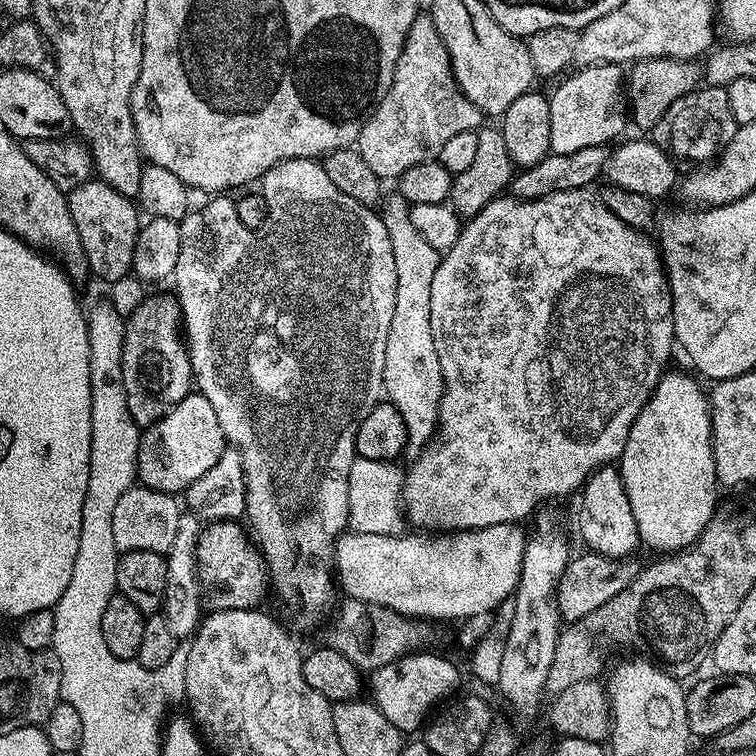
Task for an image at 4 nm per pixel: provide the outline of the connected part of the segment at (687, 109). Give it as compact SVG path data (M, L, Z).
M697 86L693 92L678 98L678 102L674 102L674 106L670 106L666 114L662 114L654 129L654 143L677 161L693 160L696 163L693 165L700 166L719 157L730 138L734 138L737 127L730 110L727 87Z

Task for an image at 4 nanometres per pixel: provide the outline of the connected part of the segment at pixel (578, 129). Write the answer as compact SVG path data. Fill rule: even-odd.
M589 64L587 66L581 67L576 71L573 71L571 74L565 75L563 79L559 81L559 83L561 82L561 84L558 85L557 88L553 90L553 92L550 92L550 95L548 96L548 101L550 102L550 146L552 147L552 152L557 152L558 154L574 154L576 150L586 150L588 146L598 146L599 144L603 144L605 146L611 145L613 143L613 141L611 142L611 140L614 139L615 136L623 130L624 120L626 124L625 69L619 64Z

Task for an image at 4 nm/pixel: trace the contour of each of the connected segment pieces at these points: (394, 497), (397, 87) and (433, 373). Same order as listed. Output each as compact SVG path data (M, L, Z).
M357 456L350 466L348 475L348 528L362 534L380 534L382 536L398 536L405 531L406 516L402 511L402 493L404 490L404 472L396 469L391 460L375 460Z
M420 14L417 15L414 26L410 26L410 34L406 38L404 49L398 58L398 66L394 70L394 82L390 82L386 98L382 98L372 117L362 126L354 147L362 154L366 166L370 166L370 170L374 170L374 174L379 176L381 181L395 181L406 170L410 170L410 166L439 160L442 146L446 146L449 138L454 138L454 134L475 132L485 120L486 117L478 110L478 106L474 106L474 102L470 102L470 98L462 94L452 73L450 54L434 26L431 15Z
M399 192L383 197L378 210L394 250L396 284L394 322L390 322L390 338L386 338L384 396L406 422L407 447L420 450L435 437L444 393L442 366L438 366L438 350L434 350L434 334L430 334L430 287L440 254L414 229L409 210L408 200Z

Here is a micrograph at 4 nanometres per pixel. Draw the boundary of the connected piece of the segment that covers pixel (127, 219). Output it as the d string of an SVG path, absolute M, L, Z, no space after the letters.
M99 178L87 180L82 186L67 193L67 198L70 218L74 218L74 227L78 229L78 238L82 242L89 273L105 280L105 285L108 286L129 275L132 272L135 242L138 241L142 223L137 205Z

